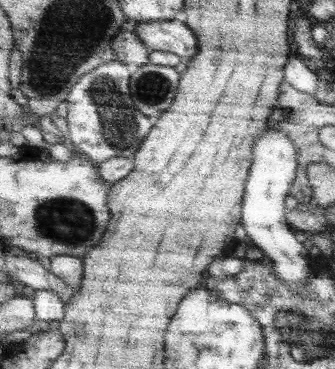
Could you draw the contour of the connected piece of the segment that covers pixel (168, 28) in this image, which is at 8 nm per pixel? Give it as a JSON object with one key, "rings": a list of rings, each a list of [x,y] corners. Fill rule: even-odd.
{"rings":[[[147,20],[135,25],[135,32],[147,45],[149,52],[172,52],[188,62],[199,50],[197,34],[187,22],[173,20]]]}

